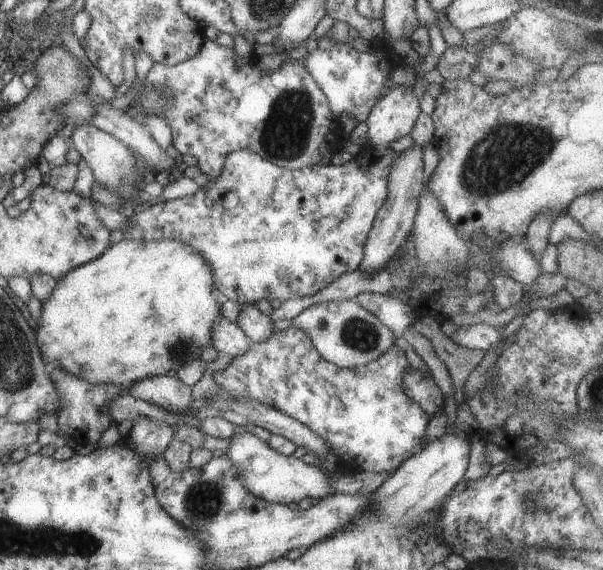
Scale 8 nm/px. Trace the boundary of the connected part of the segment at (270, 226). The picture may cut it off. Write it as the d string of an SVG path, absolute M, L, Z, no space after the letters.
M368 145L368 149L362 151L362 155L357 153L355 157L348 163L341 166L335 166L333 164L328 165L313 165L306 166L302 169L291 170L278 167L271 161L260 157L257 153L251 152L249 149L241 149L230 152L223 161L223 170L220 175L211 180L201 181L201 185L197 190L197 193L184 196L183 198L177 198L175 200L160 202L156 205L152 205L147 209L137 209L134 212L128 213L127 225L128 227L124 231L114 230L111 232L110 245L114 245L122 240L132 241L158 241L161 239L176 240L201 254L210 266L213 273L213 280L215 287L218 289L222 296L222 299L228 299L230 301L239 303L241 306L244 304L256 305L257 302L272 301L272 299L279 299L281 302L288 302L289 299L301 298L304 296L314 295L318 290L326 287L329 283L336 281L341 275L354 271L361 267L361 261L364 253L364 246L372 229L373 221L377 216L378 210L385 202L387 195L388 175L391 168L391 161L398 155L395 151L388 149L382 149L380 155L375 147Z

